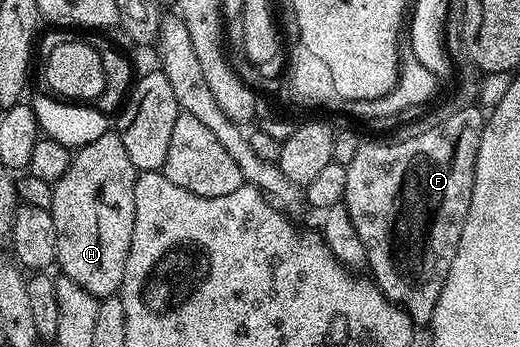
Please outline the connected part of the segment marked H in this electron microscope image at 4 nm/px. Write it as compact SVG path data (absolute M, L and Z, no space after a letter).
M110 130L100 135L95 142L90 142L82 148L76 149L73 152L73 161L67 170L67 174L63 174L63 178L59 178L57 183L53 185L53 207L51 211L55 222L55 234L59 238L56 267L59 269L60 275L71 278L71 282L79 282L79 286L83 286L83 290L87 290L87 294L100 298L102 296L115 296L120 293L123 270L127 270L127 254L131 250L131 234L135 230L135 182L138 175L137 167L131 162L131 157L123 146L120 134L116 130Z

